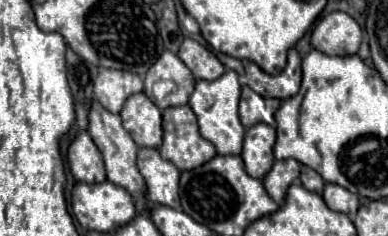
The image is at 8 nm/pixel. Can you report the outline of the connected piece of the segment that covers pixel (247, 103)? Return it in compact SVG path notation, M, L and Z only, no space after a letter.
M247 85L241 87L241 103L239 103L239 117L245 127L251 127L255 123L275 125L275 113L280 107L281 101L273 98L264 98L257 95Z

